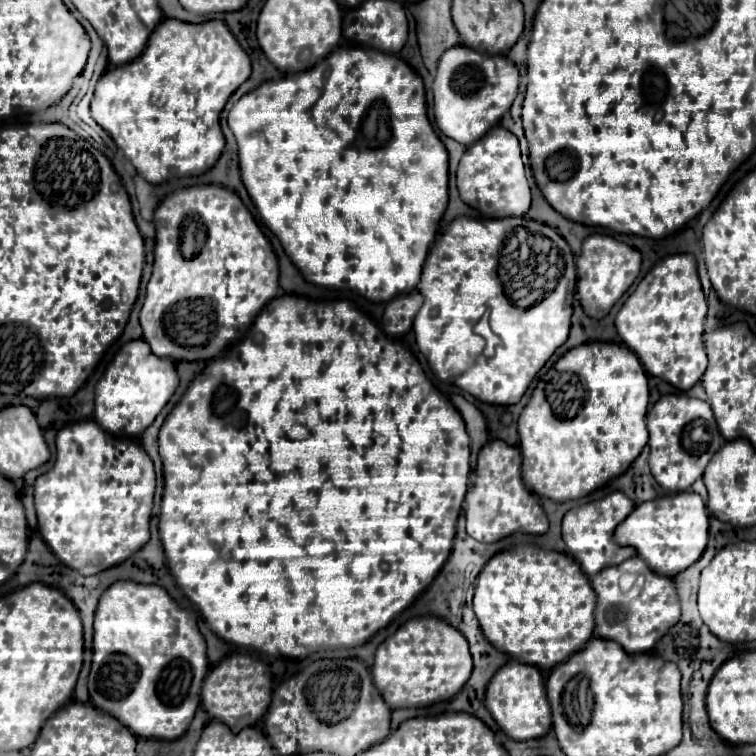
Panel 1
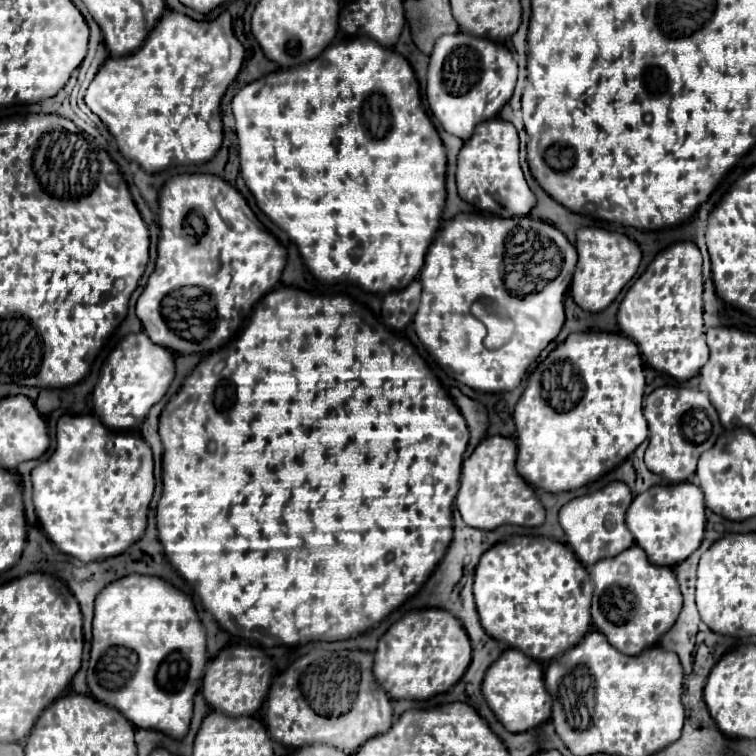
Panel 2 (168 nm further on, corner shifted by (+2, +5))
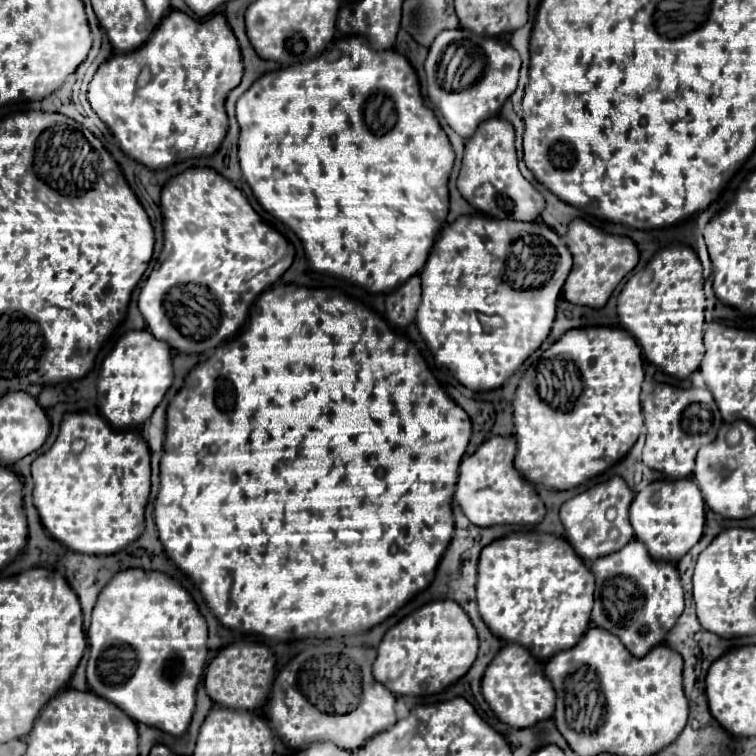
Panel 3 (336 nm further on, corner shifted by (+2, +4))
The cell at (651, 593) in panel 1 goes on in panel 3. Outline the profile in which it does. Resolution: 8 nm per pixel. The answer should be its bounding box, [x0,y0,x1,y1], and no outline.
[591,540,683,658]

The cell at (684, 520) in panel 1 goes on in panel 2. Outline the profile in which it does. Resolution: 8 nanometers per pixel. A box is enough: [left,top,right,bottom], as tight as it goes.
[627,483,705,567]

